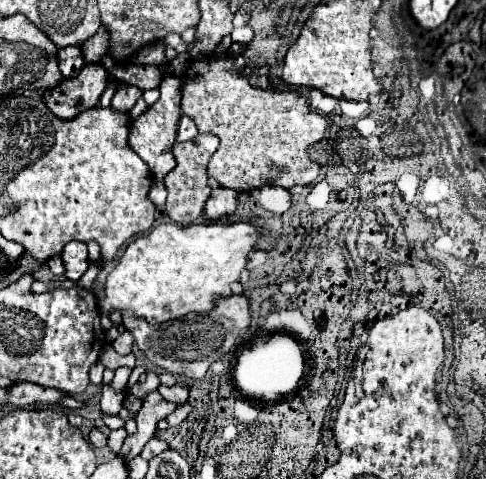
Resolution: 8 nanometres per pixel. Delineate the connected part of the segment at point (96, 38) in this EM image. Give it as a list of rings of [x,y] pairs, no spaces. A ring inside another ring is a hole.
[[[98,30],[88,42],[84,42],[80,48],[82,48],[82,54],[84,54],[84,60],[86,60],[86,64],[90,62],[100,62],[100,58],[104,56],[104,48],[108,46],[108,32],[104,32],[104,30]]]

